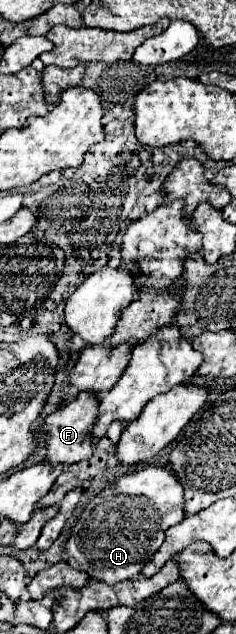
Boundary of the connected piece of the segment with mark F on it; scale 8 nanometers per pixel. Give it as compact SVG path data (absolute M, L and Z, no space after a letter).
M87 392L79 394L77 400L69 402L63 410L57 410L51 416L47 416L41 426L41 432L45 432L45 446L47 446L45 462L71 466L71 464L91 458L91 454L93 454L91 430L93 430L95 420L97 420L97 398Z

